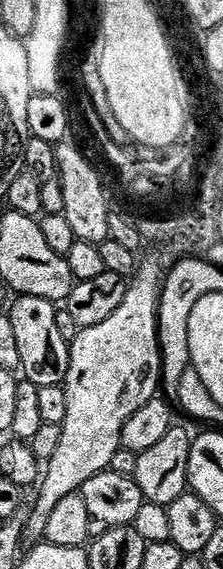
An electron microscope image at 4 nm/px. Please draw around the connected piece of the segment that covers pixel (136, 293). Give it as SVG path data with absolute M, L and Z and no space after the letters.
M144 263L136 268L127 289L127 297L123 297L123 305L119 305L119 309L115 309L115 313L111 313L107 321L80 328L78 336L69 344L69 368L63 384L67 393L67 421L63 421L61 426L63 438L59 441L59 449L44 468L45 480L41 483L37 504L29 519L24 520L26 544L36 545L45 539L48 522L63 497L78 494L83 484L95 477L95 473L103 473L112 468L115 453L122 448L123 425L127 425L130 417L143 409L147 401L158 398L162 382L161 346L157 340L157 302L161 300L163 271L153 263Z

